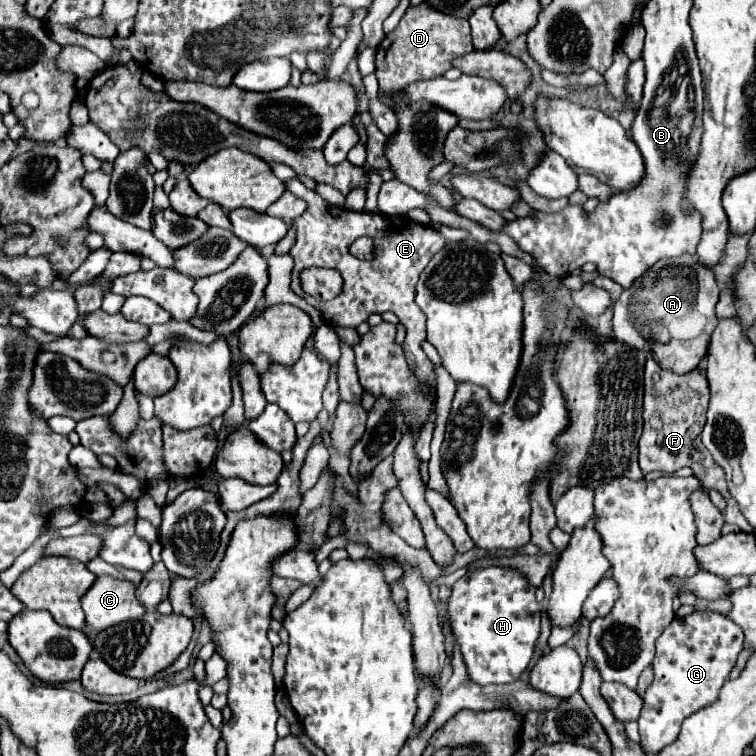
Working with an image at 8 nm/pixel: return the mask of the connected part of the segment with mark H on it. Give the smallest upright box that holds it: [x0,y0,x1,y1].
[449,568,541,684]

